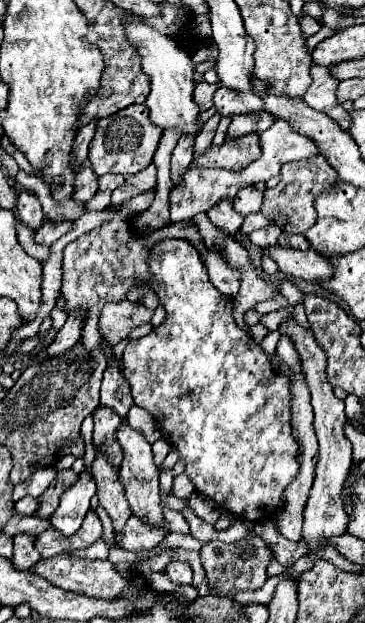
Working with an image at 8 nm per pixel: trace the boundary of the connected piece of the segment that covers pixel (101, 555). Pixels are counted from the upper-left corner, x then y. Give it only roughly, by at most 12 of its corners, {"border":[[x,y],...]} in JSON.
{"border":[[98,539],[84,551],[74,551],[84,559],[108,559],[110,547]]}

